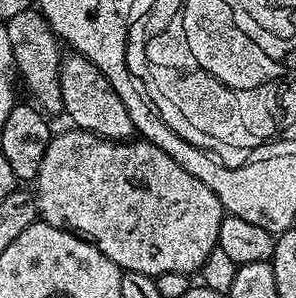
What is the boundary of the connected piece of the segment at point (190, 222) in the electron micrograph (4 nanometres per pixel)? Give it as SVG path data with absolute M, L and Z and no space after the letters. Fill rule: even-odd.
M67 128L64 134L56 133L52 137L49 148L45 148L45 160L41 160L39 174L35 177L33 193L35 203L39 205L39 218L42 221L62 230L69 230L72 234L77 234L85 241L93 243L101 252L105 252L105 256L109 256L109 260L113 260L113 264L117 264L125 272L132 270L152 276L165 272L181 272L191 276L194 275L194 270L195 273L202 271L205 260L209 258L209 252L213 252L218 247L221 220L225 217L221 200L217 200L217 196L213 196L213 192L205 188L205 184L201 184L197 176L189 176L189 172L185 172L181 164L169 160L169 156L165 156L165 152L161 152L161 148L157 148L152 142L142 140L111 142L108 138L98 138L97 135L78 128Z

